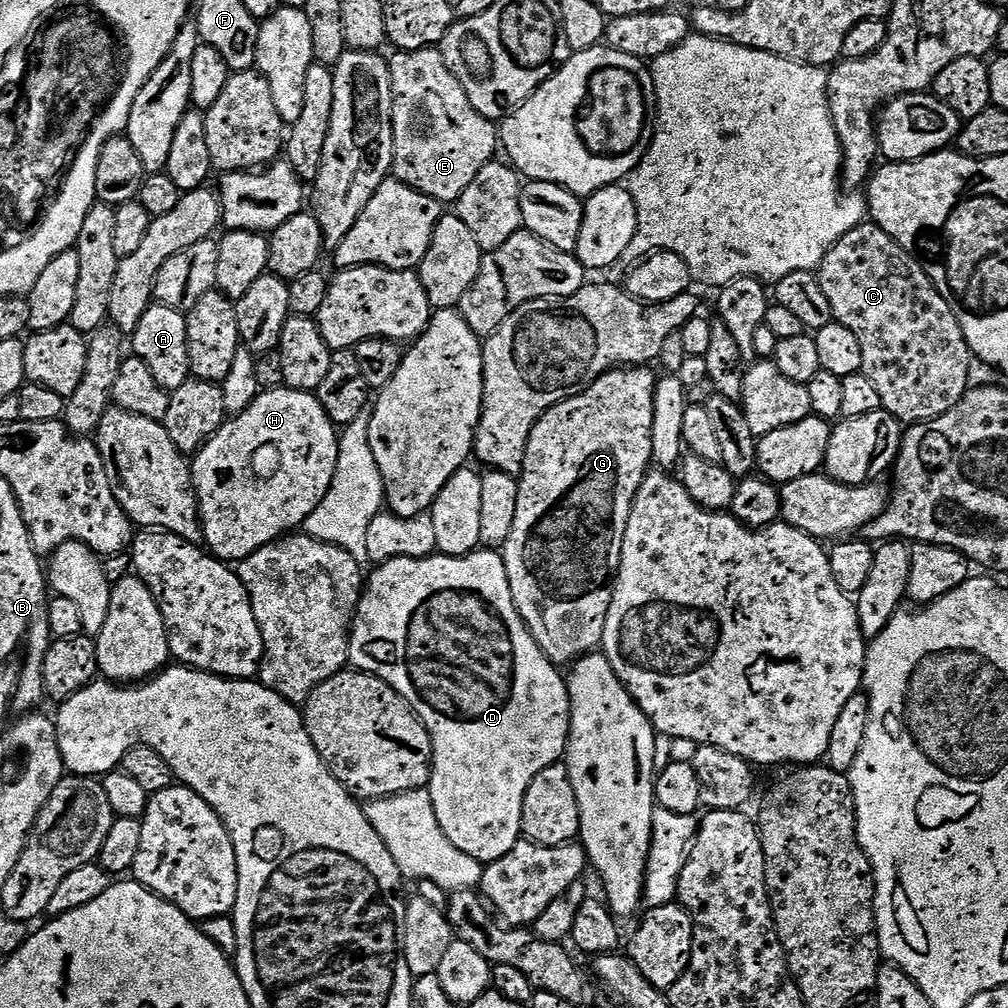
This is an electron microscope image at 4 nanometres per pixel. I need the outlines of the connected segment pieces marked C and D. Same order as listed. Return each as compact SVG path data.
M861 222L856 228L851 228L845 236L838 238L835 246L825 254L820 263L818 275L826 298L830 298L833 321L854 330L854 334L858 334L858 342L862 342L862 371L874 382L874 388L878 390L878 398L883 411L890 413L894 419L900 421L901 425L911 426L923 420L938 418L949 412L954 406L958 406L958 402L970 387L968 375L972 372L974 357L972 351L968 349L968 343L962 334L962 326L958 322L954 310L948 304L948 299L934 286L932 279L926 274L924 265L913 253L907 252L898 241L890 238L890 234L886 234L886 230L882 230L874 222Z
M477 550L468 553L467 556L435 555L399 556L373 567L372 576L370 572L352 622L350 664L357 672L369 672L372 676L382 678L391 688L398 690L398 694L402 694L402 698L406 698L408 705L416 711L432 739L432 779L429 780L426 791L432 795L434 814L446 838L450 838L450 842L454 842L458 850L470 854L470 858L487 866L505 856L521 840L524 795L530 782L534 782L539 772L546 770L546 766L557 763L565 755L568 734L572 731L570 726L572 707L568 697L568 685L561 669L540 649L535 637L532 636L532 631L520 617L510 590L503 555L496 550Z

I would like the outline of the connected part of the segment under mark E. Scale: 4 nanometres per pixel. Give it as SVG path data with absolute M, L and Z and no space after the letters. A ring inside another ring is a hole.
M439 47L419 48L413 52L395 53L392 65L392 129L394 130L394 154L392 155L391 175L411 188L417 188L427 196L441 202L455 202L460 195L478 178L478 170L486 166L498 152L498 128L487 120L470 102L462 82L452 72L444 60Z

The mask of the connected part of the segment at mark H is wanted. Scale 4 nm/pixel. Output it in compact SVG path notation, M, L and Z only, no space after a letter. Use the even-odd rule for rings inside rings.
M279 387L261 391L243 413L219 428L191 461L191 480L199 496L203 523L228 539L216 541L213 549L225 562L242 561L262 546L299 529L326 498L336 473L338 428L326 414L319 395L302 388Z

